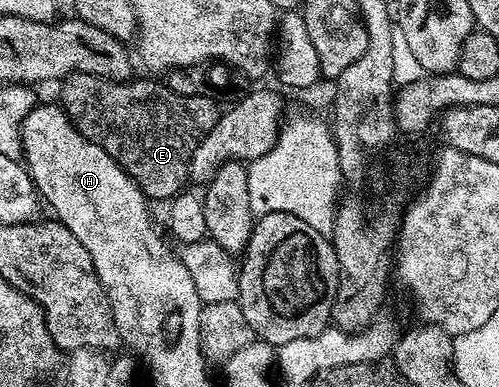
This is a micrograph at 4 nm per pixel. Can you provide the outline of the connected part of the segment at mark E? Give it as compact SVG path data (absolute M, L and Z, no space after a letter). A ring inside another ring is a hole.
M69 74L62 79L61 86L65 89L60 92L58 101L64 112L69 116L75 130L85 136L85 140L93 140L128 176L141 188L141 192L148 199L163 198L170 200L180 193L181 188L188 185L191 172L191 157L201 144L201 140L217 124L221 113L220 107L215 107L215 98L205 95L178 95L162 81L159 82L115 82L112 78L99 78L95 74ZM75 109L87 114L87 126L83 118Z

